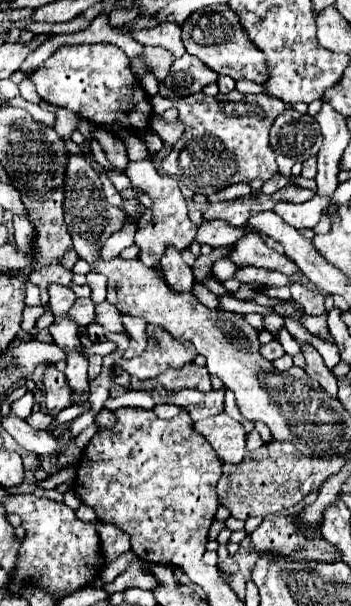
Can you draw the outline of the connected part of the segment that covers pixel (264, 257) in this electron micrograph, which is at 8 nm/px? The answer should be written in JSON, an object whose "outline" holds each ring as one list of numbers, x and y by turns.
{"outline":[[247,232,247,234,243,234,237,240,237,244,231,248,231,252,229,252,227,258,233,264,237,264,237,266,255,266,255,268,277,270,277,272,283,272,285,276,299,274,303,286,309,286,309,288,321,294,325,299,330,295,316,286,311,286,311,282,307,282,307,278,303,278,303,274,299,272,299,268,287,256,281,256,275,250,267,248,265,242,261,240,259,232,251,232,251,234]]}

